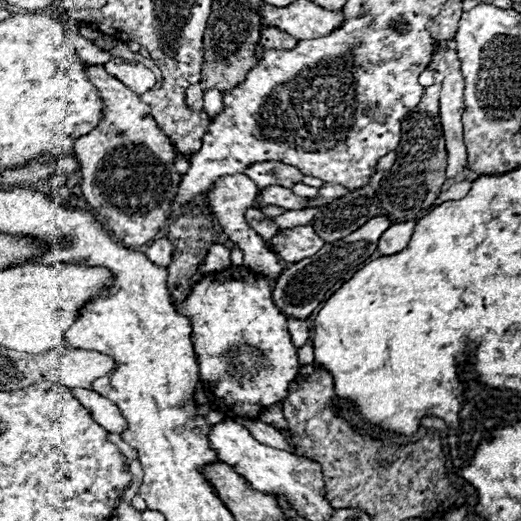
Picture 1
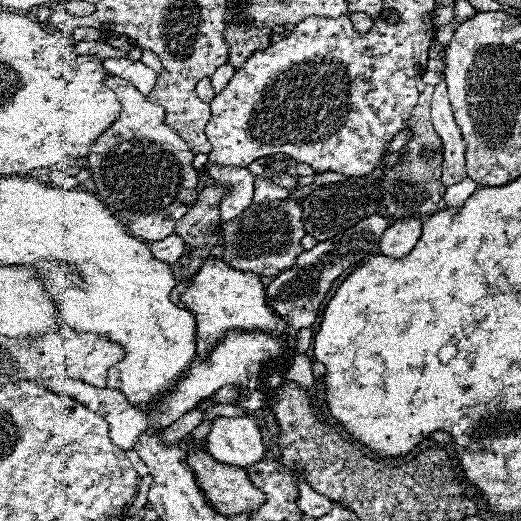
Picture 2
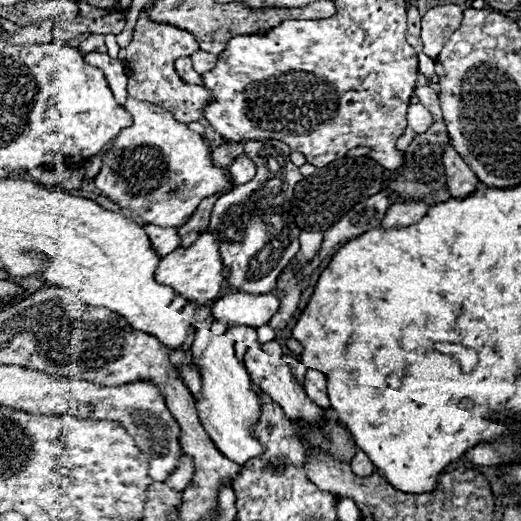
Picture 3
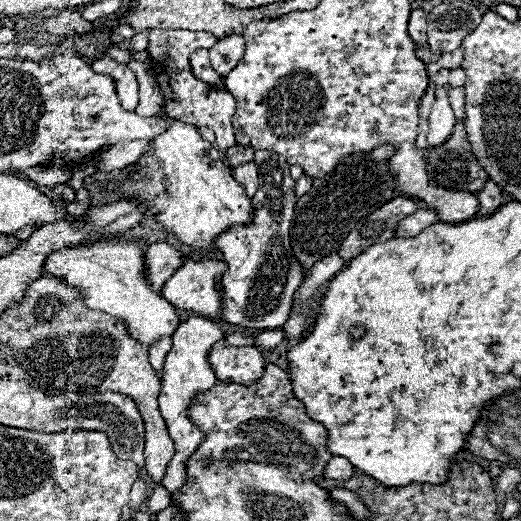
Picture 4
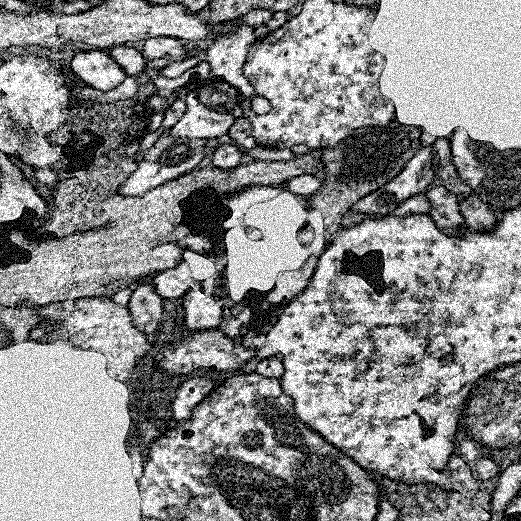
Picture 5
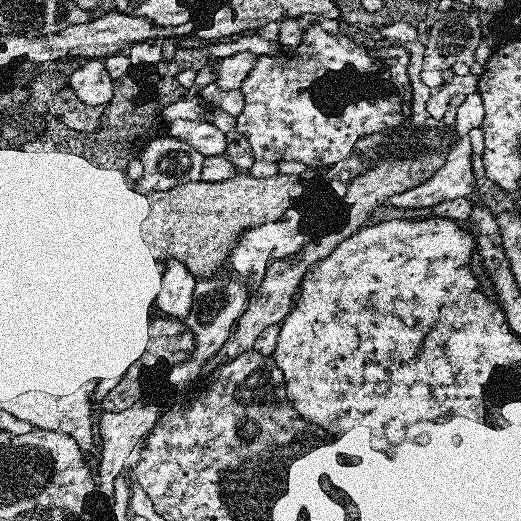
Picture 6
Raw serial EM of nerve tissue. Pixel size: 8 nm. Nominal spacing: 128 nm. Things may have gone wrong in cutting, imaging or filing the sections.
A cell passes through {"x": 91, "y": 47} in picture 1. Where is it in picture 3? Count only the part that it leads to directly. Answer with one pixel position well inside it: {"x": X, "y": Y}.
{"x": 92, "y": 43}

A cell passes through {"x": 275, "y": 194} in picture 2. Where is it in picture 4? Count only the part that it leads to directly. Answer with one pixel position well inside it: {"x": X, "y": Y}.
{"x": 248, "y": 176}

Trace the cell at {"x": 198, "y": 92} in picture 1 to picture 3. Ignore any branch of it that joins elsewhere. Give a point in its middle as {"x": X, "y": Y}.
{"x": 185, "y": 70}

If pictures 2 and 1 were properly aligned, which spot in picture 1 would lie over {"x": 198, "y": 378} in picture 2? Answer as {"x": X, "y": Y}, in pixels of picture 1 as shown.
{"x": 192, "y": 381}

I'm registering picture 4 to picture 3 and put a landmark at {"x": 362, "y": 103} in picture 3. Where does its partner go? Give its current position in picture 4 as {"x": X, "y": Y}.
{"x": 360, "y": 101}

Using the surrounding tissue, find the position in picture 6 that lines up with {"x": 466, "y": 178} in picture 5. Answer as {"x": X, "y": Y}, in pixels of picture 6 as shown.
{"x": 501, "y": 181}

